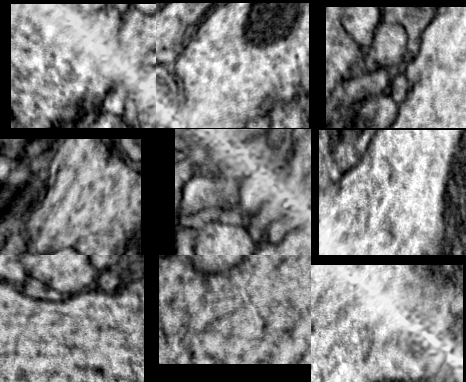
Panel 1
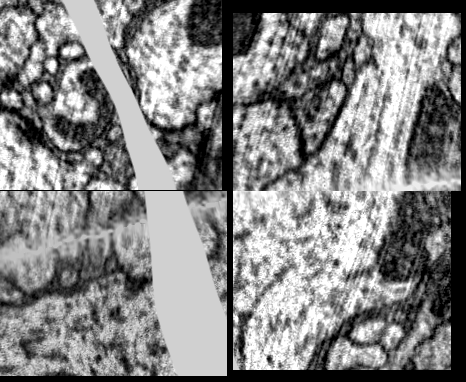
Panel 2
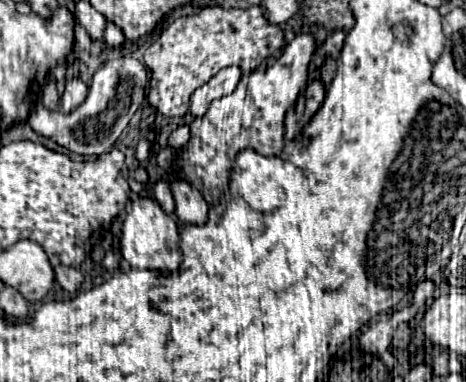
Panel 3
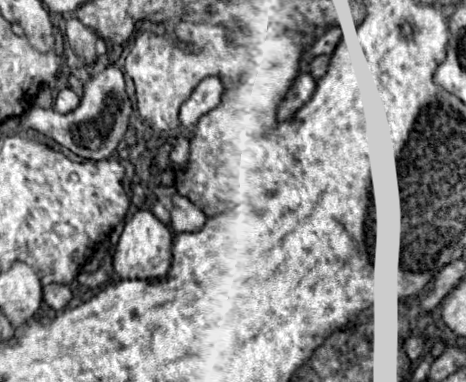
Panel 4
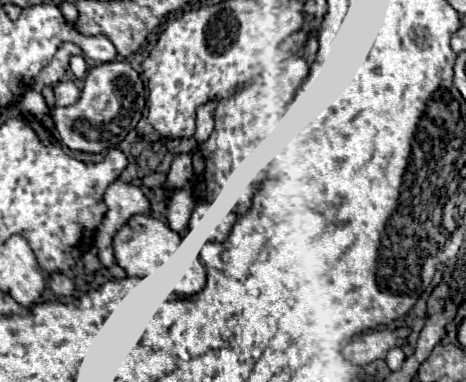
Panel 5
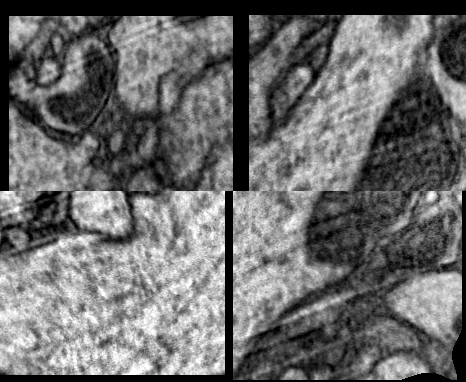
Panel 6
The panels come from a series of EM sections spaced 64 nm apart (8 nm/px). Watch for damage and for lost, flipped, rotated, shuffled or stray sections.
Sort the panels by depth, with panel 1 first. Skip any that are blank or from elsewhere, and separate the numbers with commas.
1, 2, 5, 6, 3, 4

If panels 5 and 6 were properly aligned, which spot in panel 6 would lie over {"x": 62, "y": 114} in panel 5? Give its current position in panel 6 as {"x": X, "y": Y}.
{"x": 44, "y": 93}

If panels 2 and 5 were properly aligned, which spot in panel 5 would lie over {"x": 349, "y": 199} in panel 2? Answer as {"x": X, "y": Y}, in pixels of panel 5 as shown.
{"x": 339, "y": 223}

